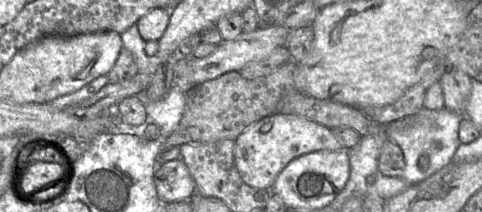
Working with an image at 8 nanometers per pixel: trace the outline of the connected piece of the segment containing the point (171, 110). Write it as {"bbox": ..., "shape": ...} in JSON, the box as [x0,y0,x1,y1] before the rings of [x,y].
{"bbox":[145,86,185,134],"shape":[[[173,86],[167,94],[158,101],[145,101],[147,122],[160,126],[161,134],[171,133],[178,127],[185,109],[185,95],[182,89]]]}

